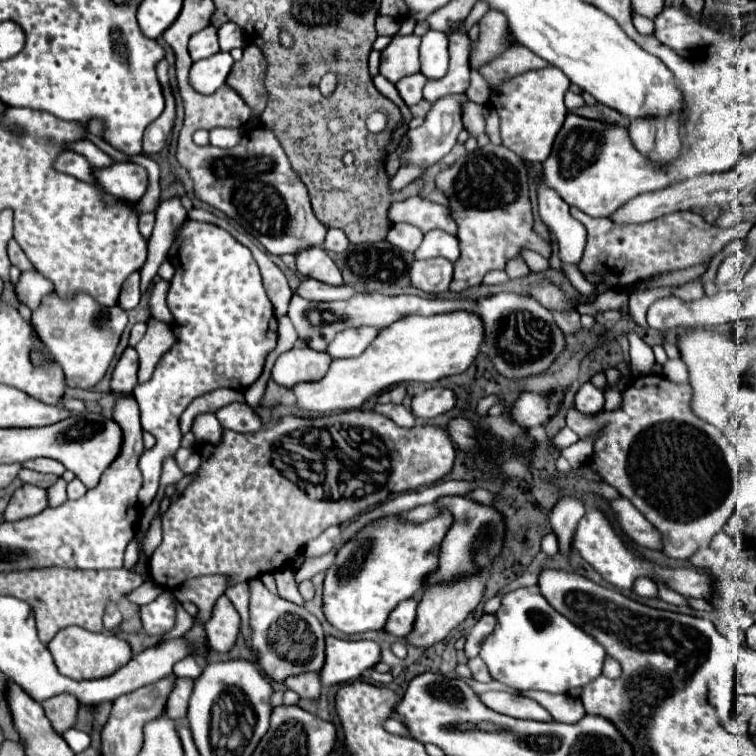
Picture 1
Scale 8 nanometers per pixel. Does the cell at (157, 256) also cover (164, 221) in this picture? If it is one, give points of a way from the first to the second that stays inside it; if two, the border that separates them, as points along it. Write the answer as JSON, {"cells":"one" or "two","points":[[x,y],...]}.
{"cells":"one","points":[[160,239]]}

